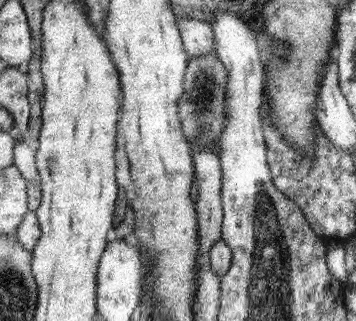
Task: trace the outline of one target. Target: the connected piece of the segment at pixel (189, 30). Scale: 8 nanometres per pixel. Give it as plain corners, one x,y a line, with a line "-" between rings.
179,17
180,35
190,58
215,55
214,32
211,23
198,18

